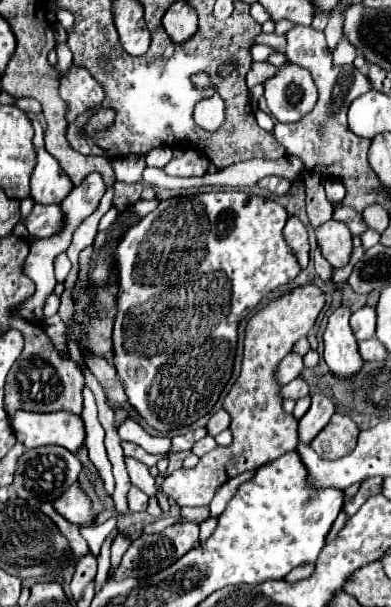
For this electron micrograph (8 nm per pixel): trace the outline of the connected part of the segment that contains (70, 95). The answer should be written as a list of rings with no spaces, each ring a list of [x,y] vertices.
[[[73,63],[69,74],[61,79],[59,96],[67,102],[67,122],[73,122],[83,112],[97,108],[105,92],[86,69]]]

